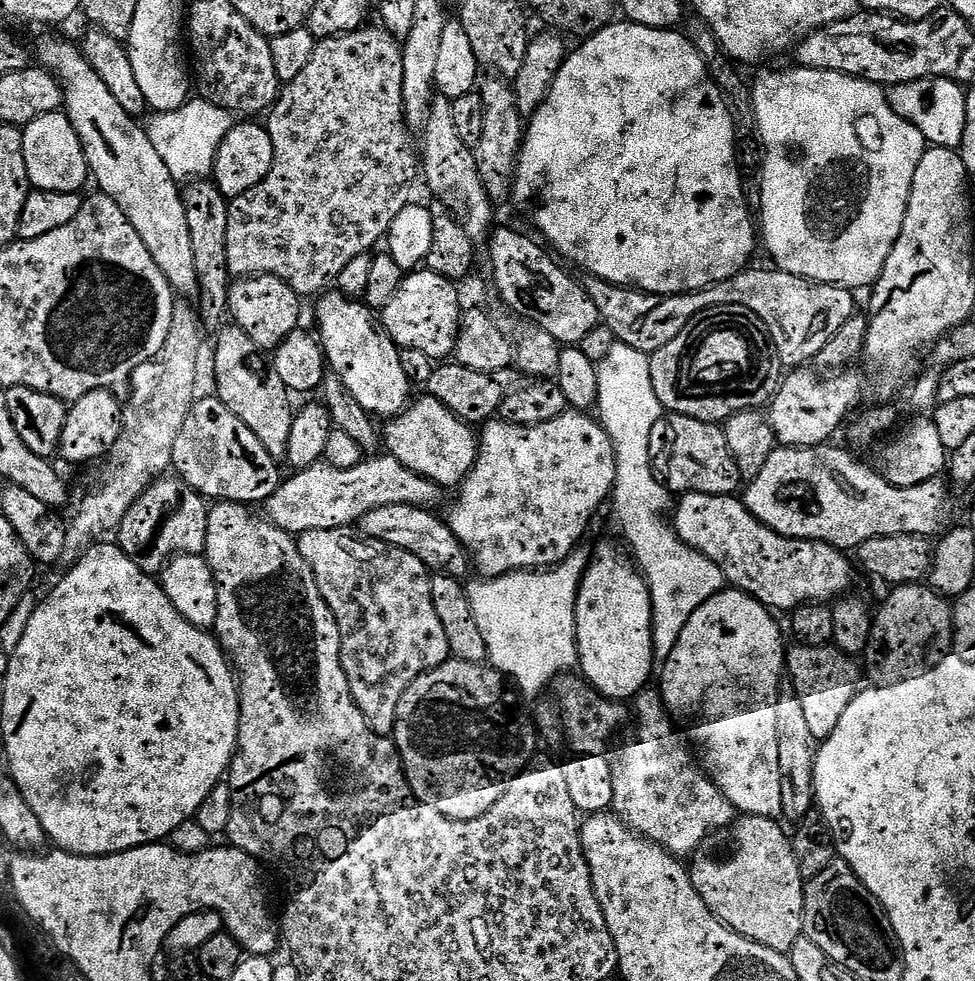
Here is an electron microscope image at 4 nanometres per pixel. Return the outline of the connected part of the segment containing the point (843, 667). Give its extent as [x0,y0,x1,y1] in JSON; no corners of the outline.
[786,644,862,742]

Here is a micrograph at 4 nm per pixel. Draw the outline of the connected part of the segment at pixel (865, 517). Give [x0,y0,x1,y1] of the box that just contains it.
[742,446,948,550]

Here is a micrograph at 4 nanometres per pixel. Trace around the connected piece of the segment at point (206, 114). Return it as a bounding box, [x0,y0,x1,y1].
[146,98,234,182]

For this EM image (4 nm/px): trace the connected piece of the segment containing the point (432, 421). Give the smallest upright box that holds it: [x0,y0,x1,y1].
[383,394,477,490]

